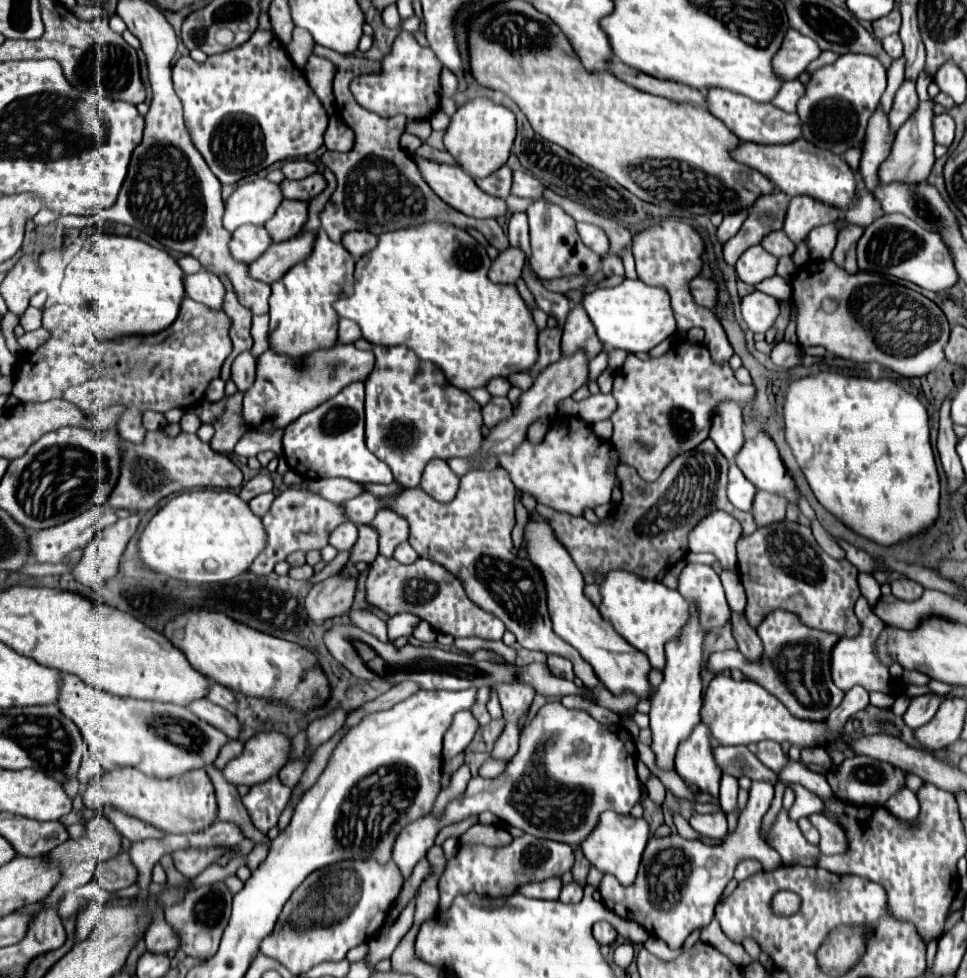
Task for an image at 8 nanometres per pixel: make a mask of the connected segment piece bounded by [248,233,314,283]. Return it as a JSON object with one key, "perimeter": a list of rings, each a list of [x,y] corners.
{"perimeter":[[[302,233],[284,243],[270,245],[256,261],[248,265],[248,275],[262,283],[278,281],[294,265],[294,261],[308,257],[312,251],[312,237],[314,233]]]}

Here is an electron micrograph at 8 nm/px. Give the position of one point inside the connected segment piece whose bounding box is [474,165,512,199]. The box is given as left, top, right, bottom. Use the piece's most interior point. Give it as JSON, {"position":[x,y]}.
{"position":[498,184]}

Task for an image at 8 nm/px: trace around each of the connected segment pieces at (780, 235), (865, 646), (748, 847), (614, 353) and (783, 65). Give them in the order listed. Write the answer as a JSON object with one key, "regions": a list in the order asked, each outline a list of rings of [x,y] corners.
{"regions":[[[[772,231],[768,233],[762,243],[760,243],[768,253],[772,253],[774,257],[782,257],[782,255],[792,255],[794,253],[794,245],[792,241],[788,241],[784,231]]],[[[860,597],[856,601],[856,607],[854,607],[854,613],[860,621],[860,633],[852,639],[842,639],[840,643],[836,643],[836,649],[832,651],[832,679],[836,681],[836,687],[840,687],[842,691],[848,691],[852,689],[854,685],[860,685],[864,687],[868,693],[872,691],[880,691],[884,695],[890,695],[890,697],[898,697],[900,695],[900,689],[898,689],[898,683],[892,679],[888,667],[880,661],[878,657],[878,651],[876,651],[876,641],[880,637],[880,633],[884,631],[884,621],[878,619],[872,609],[868,607],[866,599]]],[[[752,781],[750,799],[740,815],[738,827],[732,835],[724,839],[720,847],[710,847],[700,841],[688,841],[680,835],[668,835],[662,839],[652,837],[648,849],[644,851],[640,873],[632,885],[624,887],[618,883],[616,877],[604,875],[604,885],[600,883],[600,895],[604,889],[604,905],[622,919],[636,921],[646,931],[650,931],[650,935],[664,939],[670,949],[680,949],[686,937],[696,927],[706,927],[712,921],[714,907],[724,887],[732,879],[738,861],[748,857],[758,859],[764,871],[774,871],[782,867],[780,855],[772,847],[764,845],[764,839],[760,837],[762,817],[770,809],[772,799],[774,785],[770,781]]],[[[606,349],[608,351],[608,367],[614,371],[616,367],[620,367],[620,363],[624,363],[624,359],[626,359],[626,351],[622,351],[622,349]]],[[[790,29],[784,37],[784,45],[780,47],[780,53],[776,53],[776,61],[772,63],[776,65],[776,71],[786,81],[790,81],[790,79],[798,79],[798,75],[806,71],[806,67],[814,59],[818,59],[820,53],[822,51],[816,45],[816,41],[812,41],[810,37],[804,37],[796,29]]]]}

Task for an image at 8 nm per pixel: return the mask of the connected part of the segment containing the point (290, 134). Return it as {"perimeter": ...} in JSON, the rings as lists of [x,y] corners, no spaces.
{"perimeter":[[[258,29],[244,45],[208,57],[204,63],[192,57],[180,57],[174,63],[172,81],[184,105],[184,119],[192,133],[192,141],[220,183],[238,183],[278,161],[306,157],[324,145],[328,115],[302,71],[290,61],[284,45],[270,29]]]}

